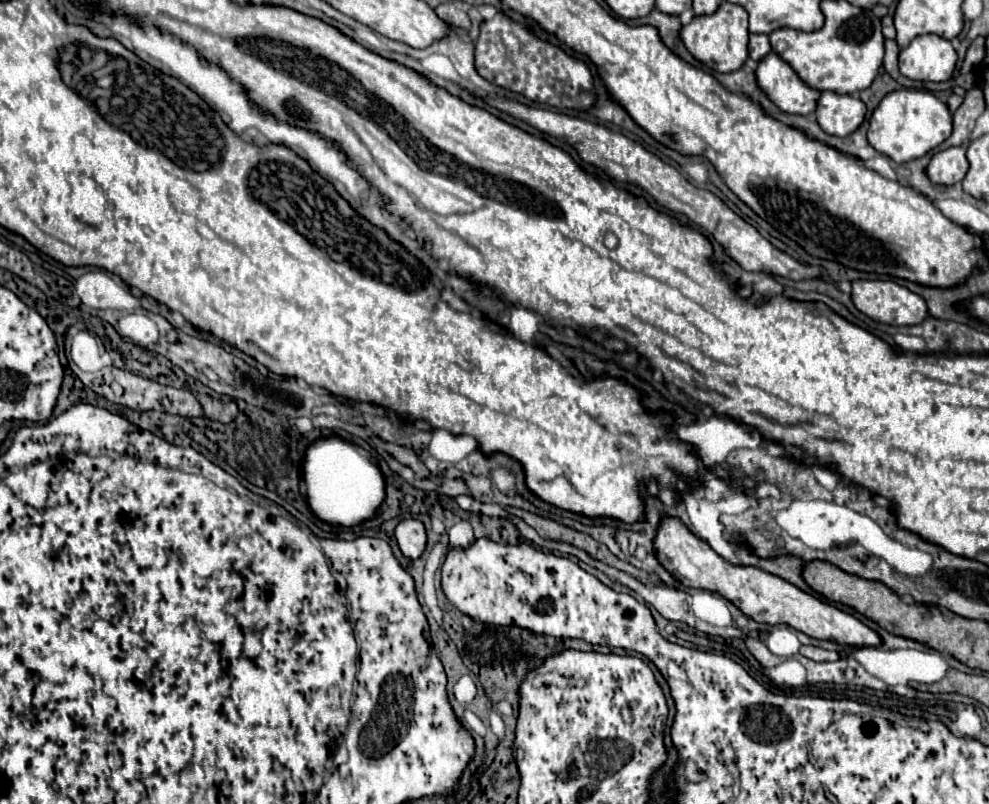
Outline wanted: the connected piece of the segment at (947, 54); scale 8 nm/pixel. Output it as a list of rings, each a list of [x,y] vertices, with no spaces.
[[[920,35],[900,51],[900,73],[914,81],[948,81],[956,59],[958,55],[948,39]]]

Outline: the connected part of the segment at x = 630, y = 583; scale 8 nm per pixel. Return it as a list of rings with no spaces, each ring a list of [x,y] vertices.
[[[586,555],[586,563],[592,565],[592,567],[596,567],[596,569],[600,569],[600,571],[604,571],[614,581],[618,581],[618,583],[630,587],[632,591],[636,591],[646,603],[654,605],[664,619],[682,621],[682,623],[686,623],[686,625],[690,625],[694,629],[700,629],[700,631],[704,631],[704,633],[710,635],[710,625],[704,623],[704,621],[700,621],[700,619],[696,619],[696,615],[692,613],[688,593],[684,593],[680,589],[670,589],[670,587],[652,587],[652,589],[648,589],[644,583],[640,583],[634,577],[630,577],[628,573],[618,571],[614,567],[608,567],[604,563],[598,563],[598,561],[594,561],[588,555]]]

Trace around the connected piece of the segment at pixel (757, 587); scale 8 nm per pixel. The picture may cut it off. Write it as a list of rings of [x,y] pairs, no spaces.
[[[662,517],[656,537],[652,539],[654,555],[660,561],[660,565],[682,585],[696,587],[696,589],[708,589],[724,599],[732,601],[744,615],[758,623],[770,623],[770,625],[790,625],[810,637],[816,639],[830,639],[842,645],[858,645],[858,647],[876,647],[880,645],[878,633],[874,633],[870,627],[860,623],[856,617],[836,609],[830,603],[824,603],[816,599],[810,593],[804,593],[802,589],[794,587],[792,583],[770,575],[758,567],[750,565],[732,565],[724,557],[720,557],[708,543],[698,539],[678,517]]]

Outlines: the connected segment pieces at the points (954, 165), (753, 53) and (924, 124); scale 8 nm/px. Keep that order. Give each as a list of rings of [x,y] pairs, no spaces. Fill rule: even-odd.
[[[950,147],[938,151],[926,167],[926,175],[930,177],[930,181],[938,185],[954,185],[964,179],[966,171],[968,171],[968,159],[964,147]]]
[[[750,35],[748,41],[748,57],[754,61],[760,61],[760,57],[770,53],[770,41],[768,35]]]
[[[900,89],[888,93],[874,109],[868,123],[868,143],[882,155],[896,163],[906,163],[924,157],[930,149],[938,147],[952,133],[952,113],[946,103],[930,91]]]

